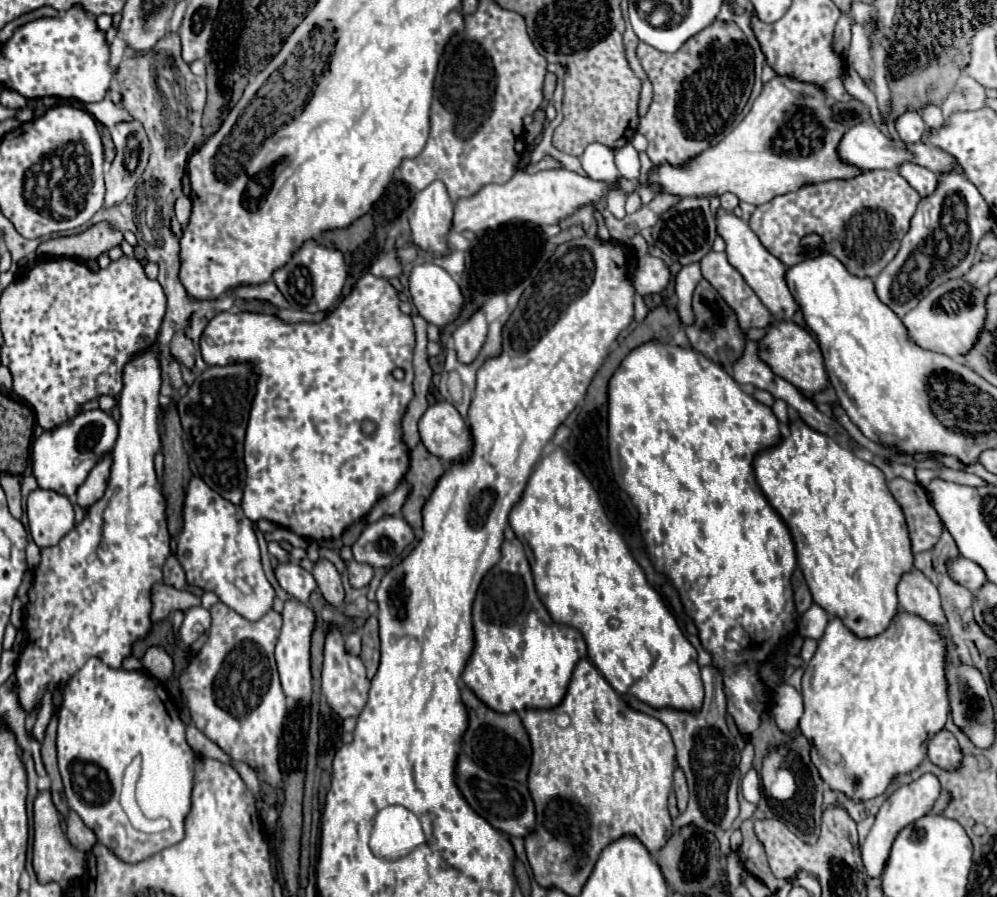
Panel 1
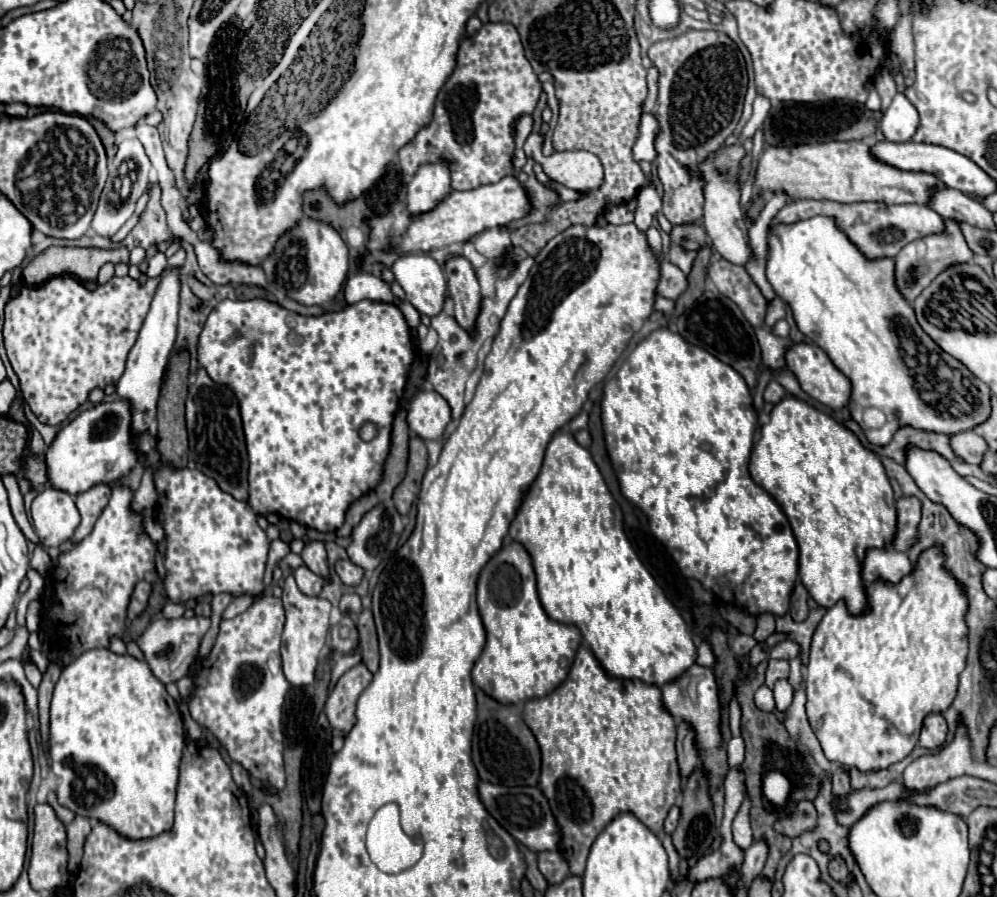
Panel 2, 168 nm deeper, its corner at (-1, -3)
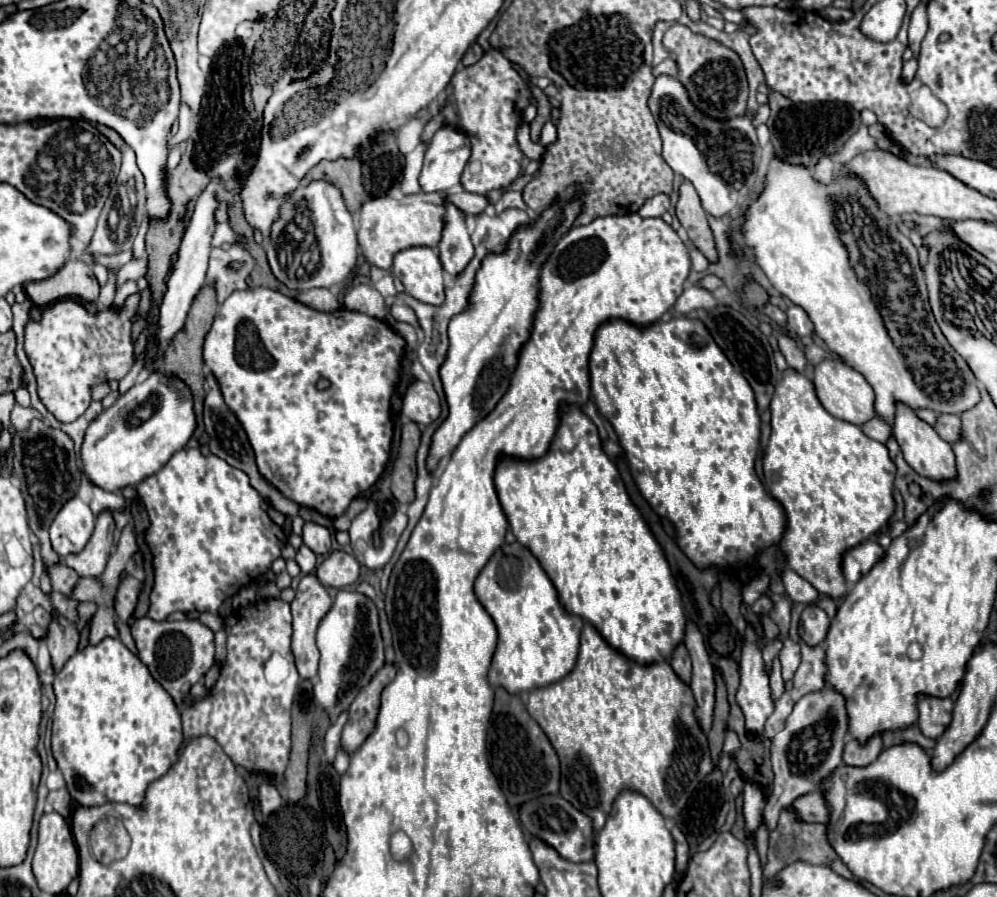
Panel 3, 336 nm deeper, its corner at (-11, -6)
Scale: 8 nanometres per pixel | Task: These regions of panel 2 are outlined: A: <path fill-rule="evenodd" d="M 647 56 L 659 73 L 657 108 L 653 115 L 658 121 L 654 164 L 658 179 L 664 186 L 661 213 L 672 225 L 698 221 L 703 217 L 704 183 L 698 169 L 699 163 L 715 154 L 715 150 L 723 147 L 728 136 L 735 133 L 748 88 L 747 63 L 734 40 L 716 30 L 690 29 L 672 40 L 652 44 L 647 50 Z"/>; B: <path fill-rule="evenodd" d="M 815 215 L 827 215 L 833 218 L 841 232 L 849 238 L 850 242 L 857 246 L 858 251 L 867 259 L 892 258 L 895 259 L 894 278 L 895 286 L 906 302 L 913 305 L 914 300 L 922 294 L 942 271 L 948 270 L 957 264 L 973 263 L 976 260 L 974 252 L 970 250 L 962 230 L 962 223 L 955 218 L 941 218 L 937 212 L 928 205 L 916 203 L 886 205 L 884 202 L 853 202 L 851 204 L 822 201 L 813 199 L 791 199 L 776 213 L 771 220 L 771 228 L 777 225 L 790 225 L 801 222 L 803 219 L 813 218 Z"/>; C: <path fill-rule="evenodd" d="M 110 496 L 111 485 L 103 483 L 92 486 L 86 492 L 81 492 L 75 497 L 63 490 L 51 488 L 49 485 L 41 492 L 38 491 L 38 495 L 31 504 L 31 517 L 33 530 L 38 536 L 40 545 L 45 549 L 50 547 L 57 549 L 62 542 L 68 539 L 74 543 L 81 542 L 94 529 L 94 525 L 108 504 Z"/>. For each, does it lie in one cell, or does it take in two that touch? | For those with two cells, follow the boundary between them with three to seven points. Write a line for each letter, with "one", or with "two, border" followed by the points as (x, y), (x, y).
A: one
B: two, border (943, 219), (941, 230), (927, 233), (908, 242), (894, 256), (895, 258)
C: two, border (75, 497), (74, 503), (80, 516), (80, 521), (71, 539)

